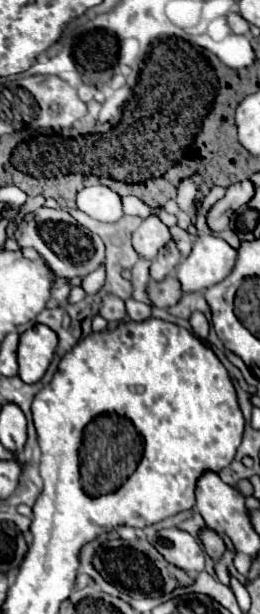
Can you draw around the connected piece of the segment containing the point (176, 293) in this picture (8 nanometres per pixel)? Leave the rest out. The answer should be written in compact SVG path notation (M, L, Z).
M169 275L163 283L149 285L149 299L161 309L169 309L177 305L181 297L183 297L183 289L179 287L179 279L175 275Z

